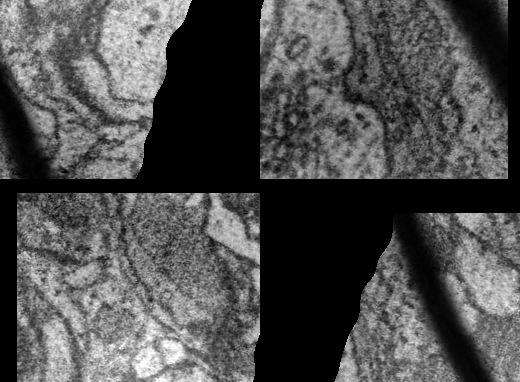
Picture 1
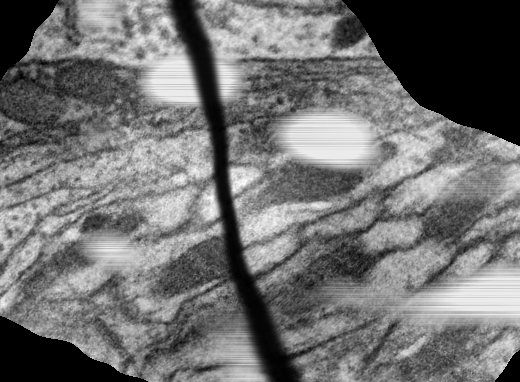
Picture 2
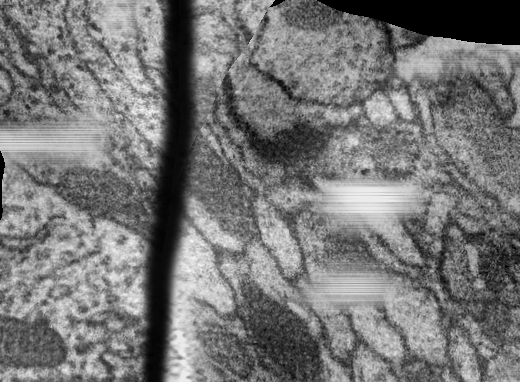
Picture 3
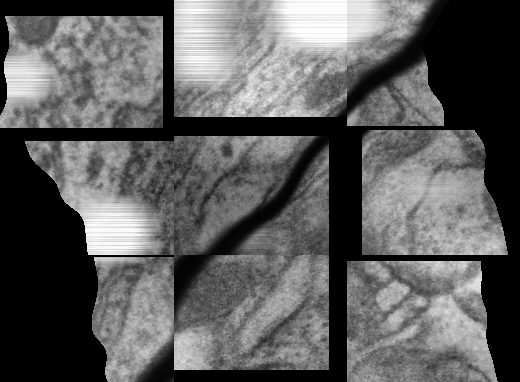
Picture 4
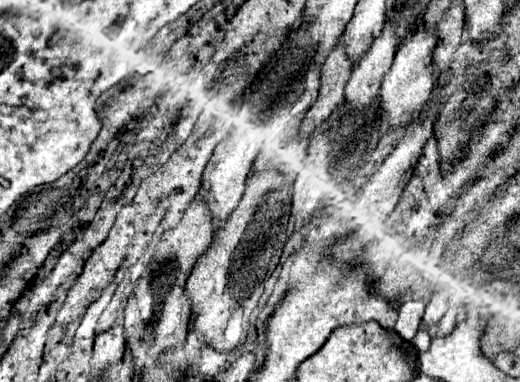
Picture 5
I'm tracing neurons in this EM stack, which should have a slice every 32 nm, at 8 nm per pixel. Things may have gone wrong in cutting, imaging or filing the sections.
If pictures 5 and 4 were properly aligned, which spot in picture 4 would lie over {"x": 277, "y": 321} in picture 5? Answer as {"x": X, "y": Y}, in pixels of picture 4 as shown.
{"x": 387, "y": 169}

